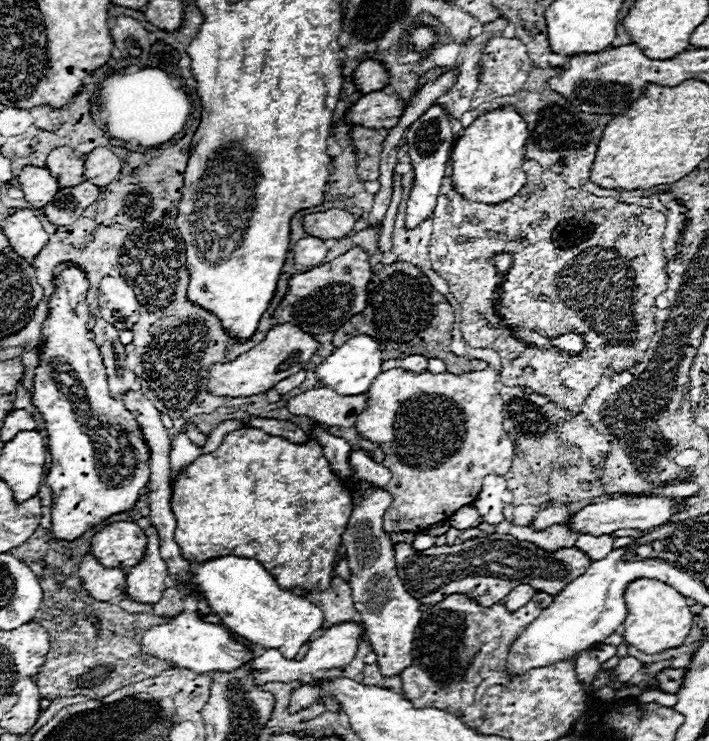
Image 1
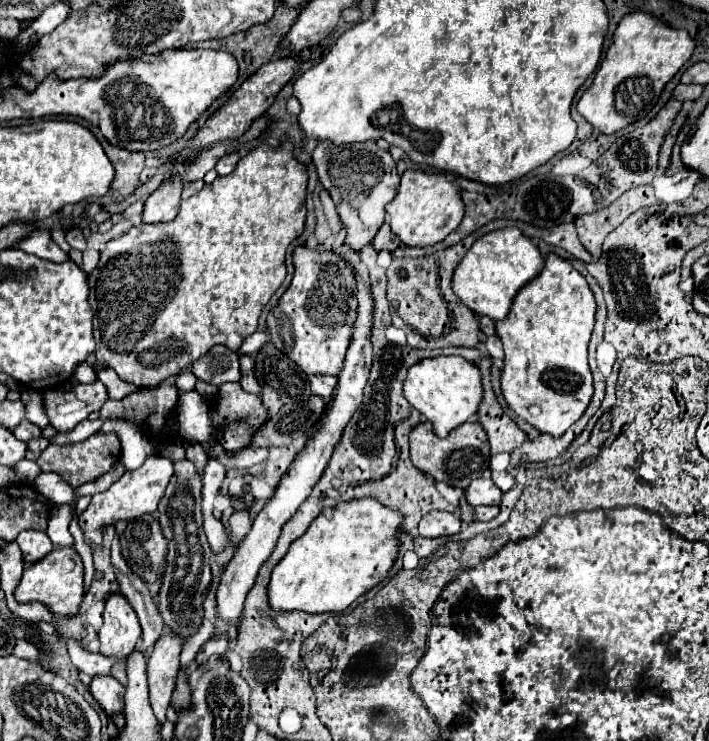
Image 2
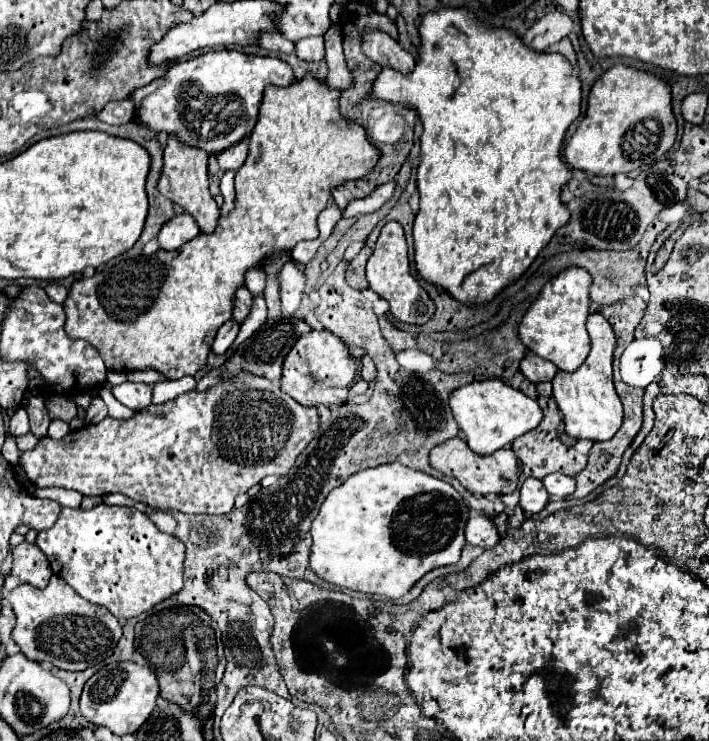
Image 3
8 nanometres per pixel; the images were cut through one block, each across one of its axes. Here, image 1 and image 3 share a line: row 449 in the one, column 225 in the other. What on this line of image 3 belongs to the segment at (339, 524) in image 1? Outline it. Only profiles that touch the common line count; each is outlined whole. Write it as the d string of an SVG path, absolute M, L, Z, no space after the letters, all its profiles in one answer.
M306 74L300 82L294 82L290 86L268 86L264 90L264 100L262 100L262 106L260 106L260 118L256 122L256 128L254 132L250 134L250 154L244 162L244 166L236 172L236 208L232 210L232 214L228 218L220 216L218 220L218 226L214 230L214 234L210 236L196 236L194 240L190 240L188 244L184 244L180 250L158 250L156 254L152 256L140 256L136 260L132 258L126 258L126 256L120 256L120 258L114 258L110 260L106 266L100 268L100 274L96 270L94 276L90 278L82 278L82 280L76 280L68 292L68 298L64 302L64 312L66 312L66 324L64 324L64 330L70 338L82 338L86 340L88 344L92 344L94 348L98 348L104 364L108 370L116 370L116 372L130 372L130 370L146 370L146 368L156 368L160 370L162 374L166 374L168 378L176 380L176 378L182 378L182 376L194 376L198 370L204 368L206 364L206 356L212 348L212 342L214 342L214 336L218 332L218 328L232 318L232 298L234 298L234 292L238 286L244 284L244 272L252 266L260 266L262 260L266 258L268 252L272 250L292 250L300 240L314 240L318 238L318 228L316 228L316 218L318 214L326 208L328 200L332 198L330 190L346 180L356 180L356 178L362 178L366 176L376 160L378 160L378 152L376 148L366 140L366 132L360 124L354 124L352 120L344 118L340 114L340 108L338 108L338 96L340 92L338 90L332 90L328 88L316 74Z

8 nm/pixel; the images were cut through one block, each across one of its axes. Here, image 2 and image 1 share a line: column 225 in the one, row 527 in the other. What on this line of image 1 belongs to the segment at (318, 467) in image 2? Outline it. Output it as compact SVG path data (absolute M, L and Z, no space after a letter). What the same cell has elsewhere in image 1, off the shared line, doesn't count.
M620 496L620 498L584 506L568 522L570 522L570 528L578 534L600 536L600 534L610 534L614 530L624 530L624 528L636 528L646 532L656 526L668 524L674 512L678 512L684 506L684 502L686 498L668 498L668 496Z

